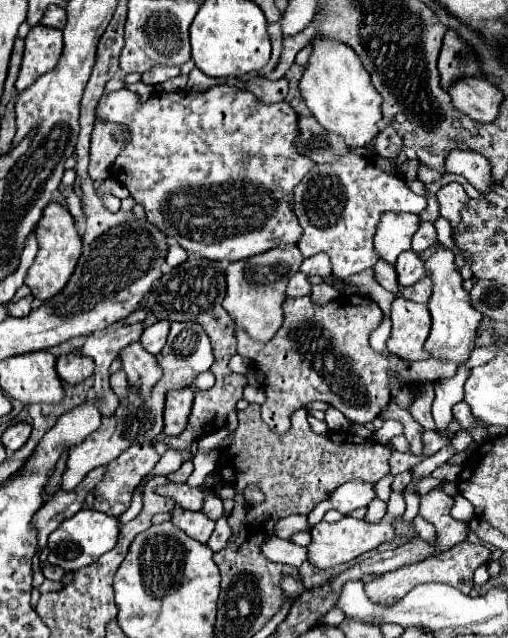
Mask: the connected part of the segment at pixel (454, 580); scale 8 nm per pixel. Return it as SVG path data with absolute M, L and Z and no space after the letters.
M463 542L463 544L457 544L455 548L443 552L441 556L433 556L433 558L427 558L427 560L421 560L419 564L407 564L405 568L397 568L393 572L387 572L371 582L365 584L365 592L369 596L369 600L375 600L377 604L395 604L395 600L403 598L411 588L419 586L419 584L429 584L429 582L441 582L441 584L449 584L465 594L469 594L473 590L473 572L485 564L489 560L489 550L477 542L477 544L469 544L469 542Z

